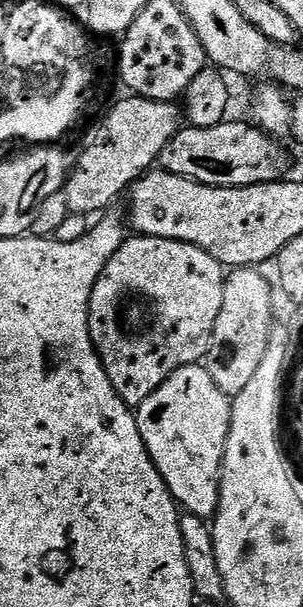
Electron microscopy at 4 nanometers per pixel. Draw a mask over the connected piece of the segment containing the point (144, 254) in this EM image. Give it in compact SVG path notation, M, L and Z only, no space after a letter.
M151 237L129 238L110 257L98 277L88 306L90 337L114 389L129 407L136 409L174 372L199 364L207 356L214 333L214 321L222 313L226 268L210 253L193 243Z

